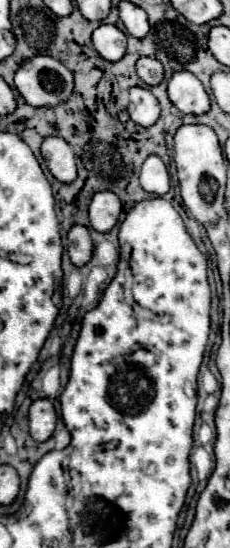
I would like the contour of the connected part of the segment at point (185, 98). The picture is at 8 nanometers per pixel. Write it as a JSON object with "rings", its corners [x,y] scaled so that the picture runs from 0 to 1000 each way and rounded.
{"rings":[[[774,130],[730,148],[730,177],[791,206],[896,206],[913,199],[887,155],[826,130]]]}

